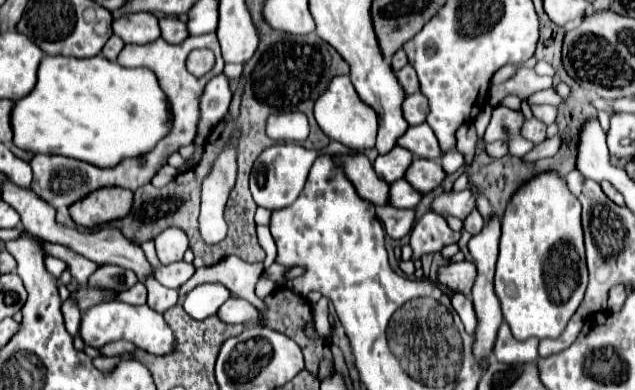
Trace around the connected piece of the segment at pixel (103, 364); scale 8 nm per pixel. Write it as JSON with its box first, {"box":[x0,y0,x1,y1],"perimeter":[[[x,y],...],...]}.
{"box":[92,356,121,372],"perimeter":[[[119,356],[114,357],[102,357],[100,358],[94,358],[92,360],[92,363],[96,368],[100,368],[102,372],[108,372],[108,370],[112,370],[116,364],[118,364],[121,361],[121,358]]]}

